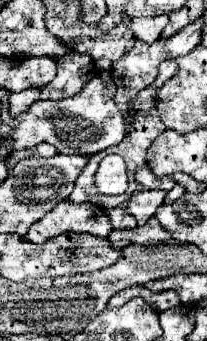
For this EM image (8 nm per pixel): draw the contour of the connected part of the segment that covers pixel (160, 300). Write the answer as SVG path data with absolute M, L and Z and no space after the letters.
M140 286L138 296L144 298L144 300L148 300L148 304L152 304L152 308L156 308L156 310L160 310L160 312L181 304L177 293L172 292L172 290L168 290L168 292L160 292L160 294L154 294L154 292L148 292L146 288Z

